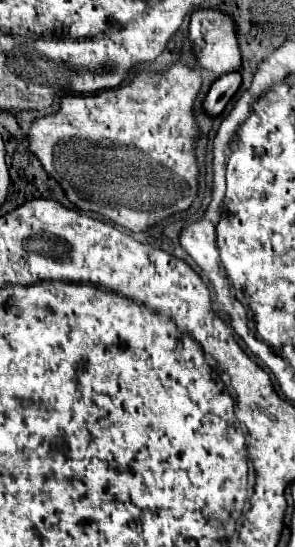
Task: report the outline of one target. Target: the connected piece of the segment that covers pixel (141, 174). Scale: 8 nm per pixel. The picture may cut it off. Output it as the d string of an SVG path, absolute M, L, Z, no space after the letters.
M175 63L169 71L139 71L133 83L93 95L69 95L61 99L61 109L37 119L29 129L31 151L39 157L45 171L65 189L67 199L83 211L95 211L113 223L143 231L149 225L185 211L197 193L197 161L193 139L199 129L193 121L193 101L201 87L201 75Z

